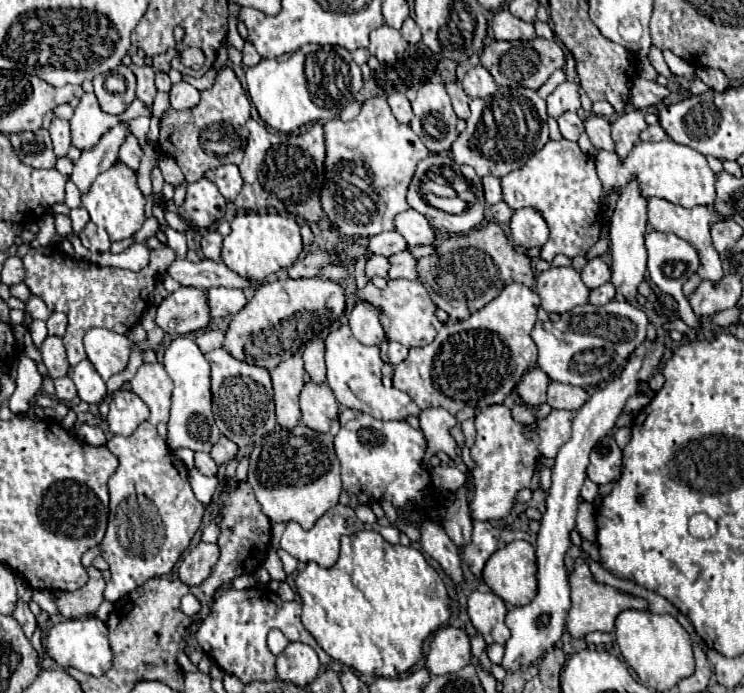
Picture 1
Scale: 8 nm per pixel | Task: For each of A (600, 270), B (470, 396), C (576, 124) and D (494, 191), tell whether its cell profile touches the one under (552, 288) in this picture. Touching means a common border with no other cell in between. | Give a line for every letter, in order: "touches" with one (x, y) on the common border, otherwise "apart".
A: touches (584, 282)
B: touches (538, 297)
C: apart
D: apart

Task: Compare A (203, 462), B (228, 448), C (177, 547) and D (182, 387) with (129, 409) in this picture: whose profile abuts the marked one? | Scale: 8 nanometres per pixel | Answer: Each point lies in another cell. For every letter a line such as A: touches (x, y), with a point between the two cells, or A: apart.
A: apart
B: apart
C: touches (133, 433)
D: apart

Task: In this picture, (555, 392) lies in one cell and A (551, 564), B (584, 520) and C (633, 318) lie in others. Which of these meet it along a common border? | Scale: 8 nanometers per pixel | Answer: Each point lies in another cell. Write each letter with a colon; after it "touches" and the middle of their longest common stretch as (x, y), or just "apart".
A: touches (581, 405)
B: apart
C: touches (568, 383)

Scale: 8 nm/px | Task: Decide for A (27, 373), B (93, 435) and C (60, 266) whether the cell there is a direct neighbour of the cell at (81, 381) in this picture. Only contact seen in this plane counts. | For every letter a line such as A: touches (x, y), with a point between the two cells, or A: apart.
A: apart
B: apart
C: touches (78, 362)

